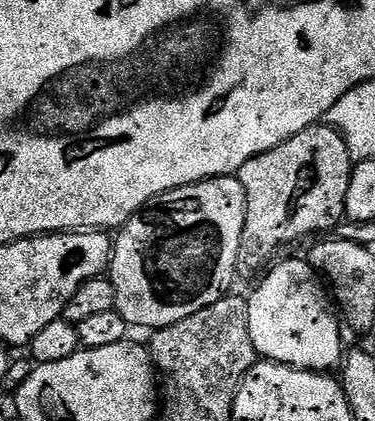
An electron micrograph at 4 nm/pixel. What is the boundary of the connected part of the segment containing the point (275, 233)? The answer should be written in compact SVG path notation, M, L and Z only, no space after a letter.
M323 122L301 130L301 134L273 146L265 154L249 158L237 173L247 199L239 268L255 272L278 248L294 245L306 236L330 233L330 228L338 229L345 216L345 194L349 194L352 167L345 138Z

